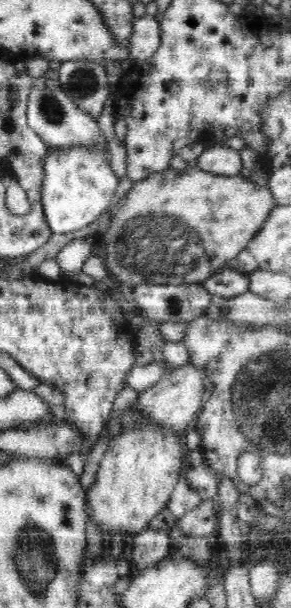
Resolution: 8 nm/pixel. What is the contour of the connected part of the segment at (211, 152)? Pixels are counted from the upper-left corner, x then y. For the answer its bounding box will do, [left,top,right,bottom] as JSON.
[196,144,243,177]

